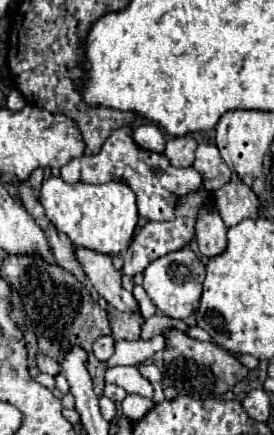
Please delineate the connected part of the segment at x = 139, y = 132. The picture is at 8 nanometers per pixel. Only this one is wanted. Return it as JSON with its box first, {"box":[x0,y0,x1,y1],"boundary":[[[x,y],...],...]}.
{"box":[132,123,164,153],"boundary":[[[146,123],[146,125],[140,125],[132,131],[132,139],[134,143],[140,147],[140,149],[146,149],[146,151],[154,151],[154,153],[162,153],[164,151],[164,133],[152,125],[152,123]]]}

